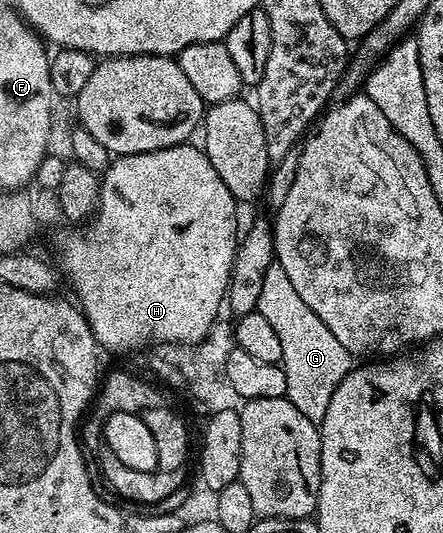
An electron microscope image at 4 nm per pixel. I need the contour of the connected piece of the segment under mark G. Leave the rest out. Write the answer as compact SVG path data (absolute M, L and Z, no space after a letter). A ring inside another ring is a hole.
M273 262L270 270L266 270L266 279L262 282L262 294L258 294L258 311L262 318L268 319L270 326L278 334L282 342L282 358L280 364L286 374L286 397L306 416L318 422L326 414L326 406L330 406L330 398L334 390L346 378L346 374L354 367L354 356L330 334L330 329L306 302L294 290L290 277L282 266Z

